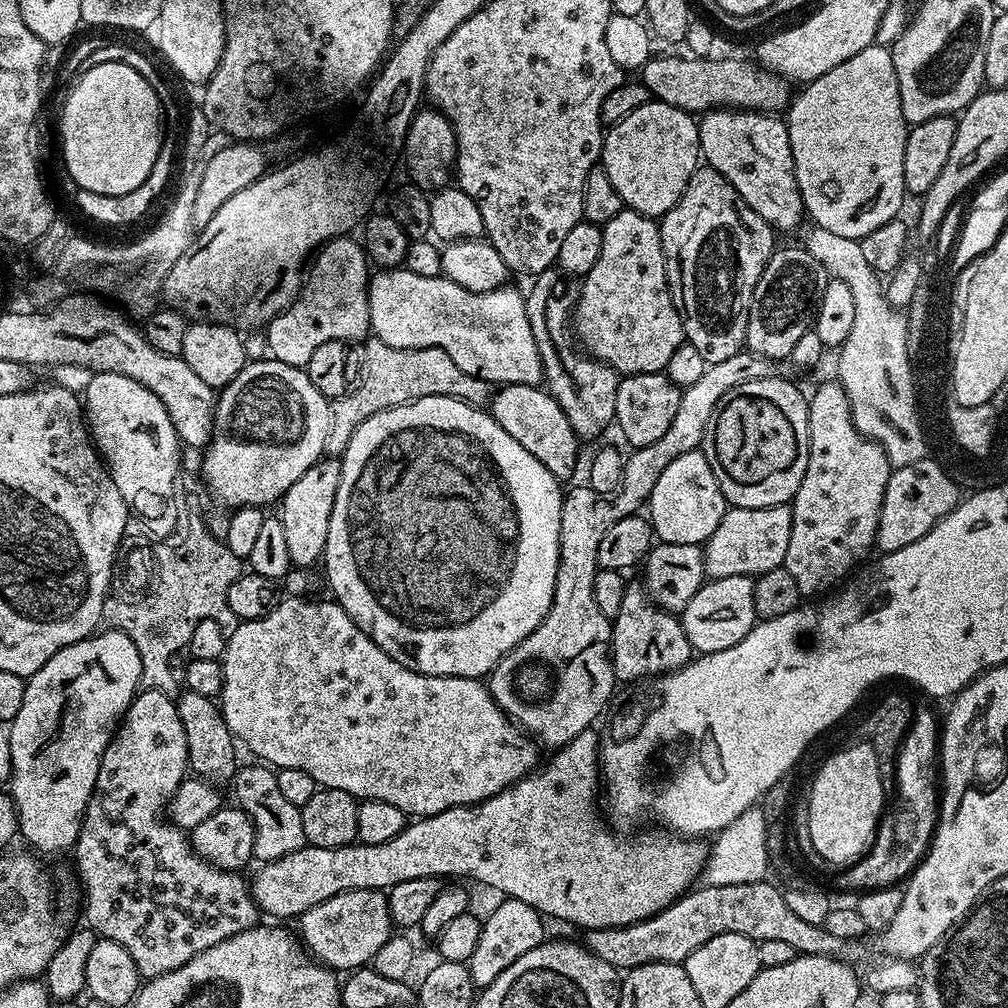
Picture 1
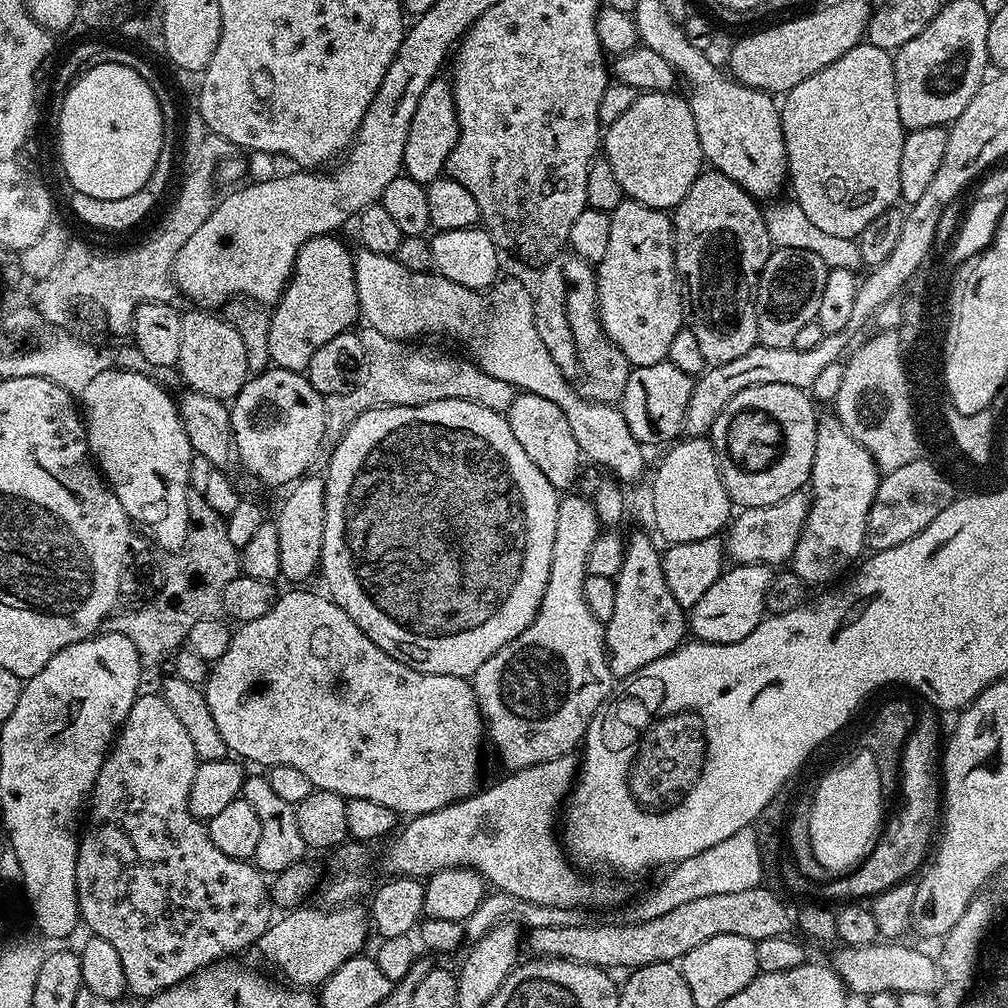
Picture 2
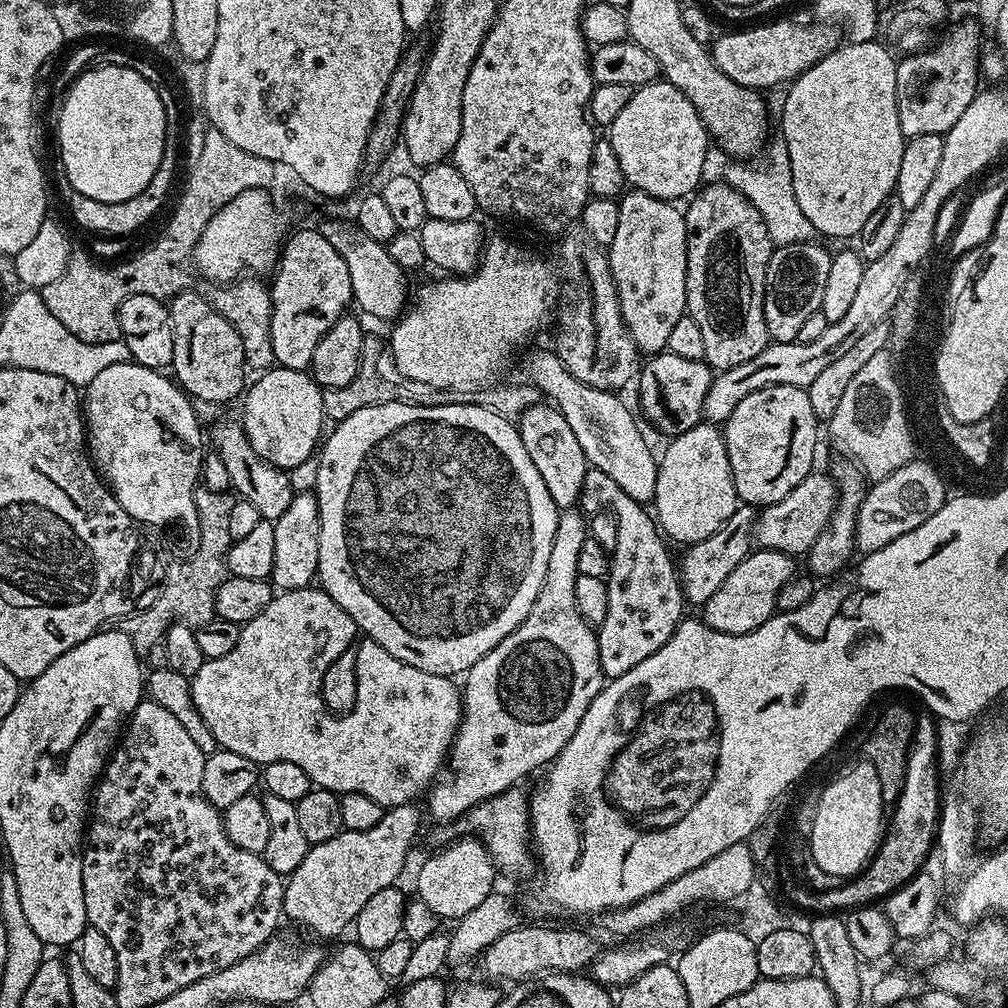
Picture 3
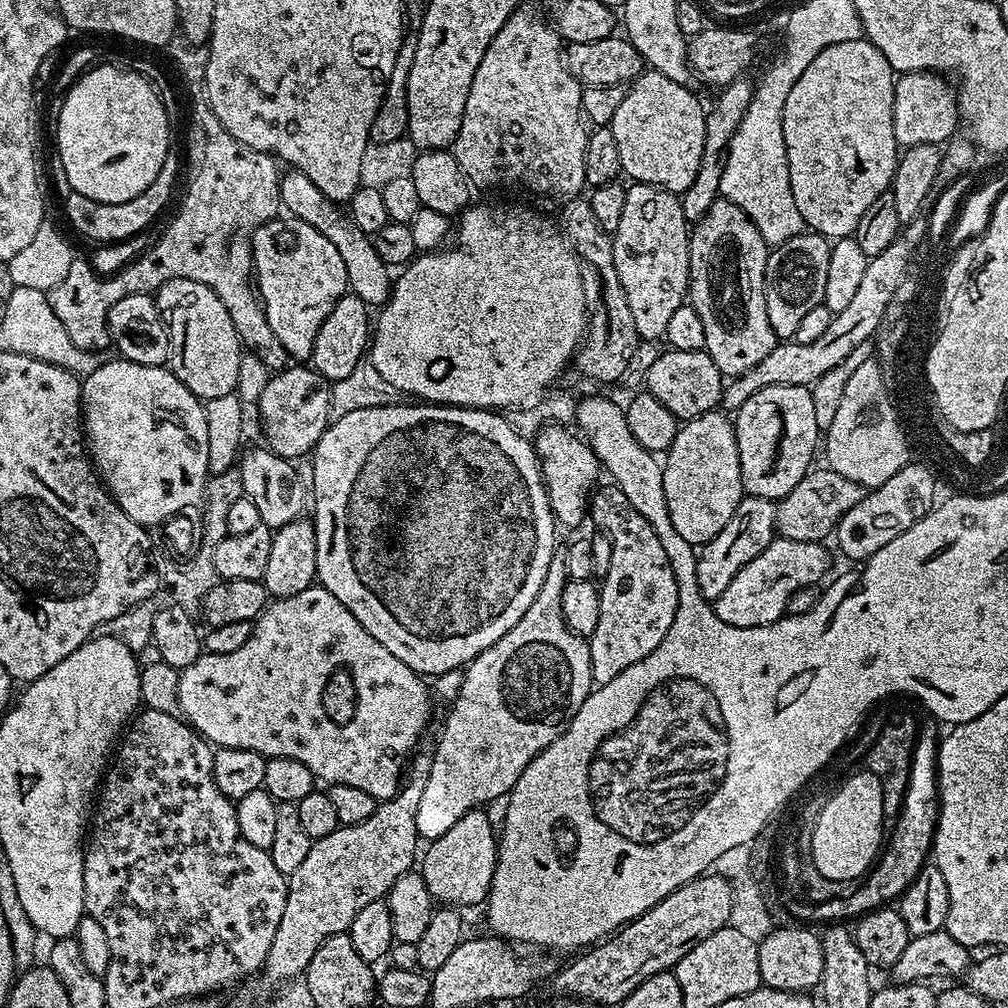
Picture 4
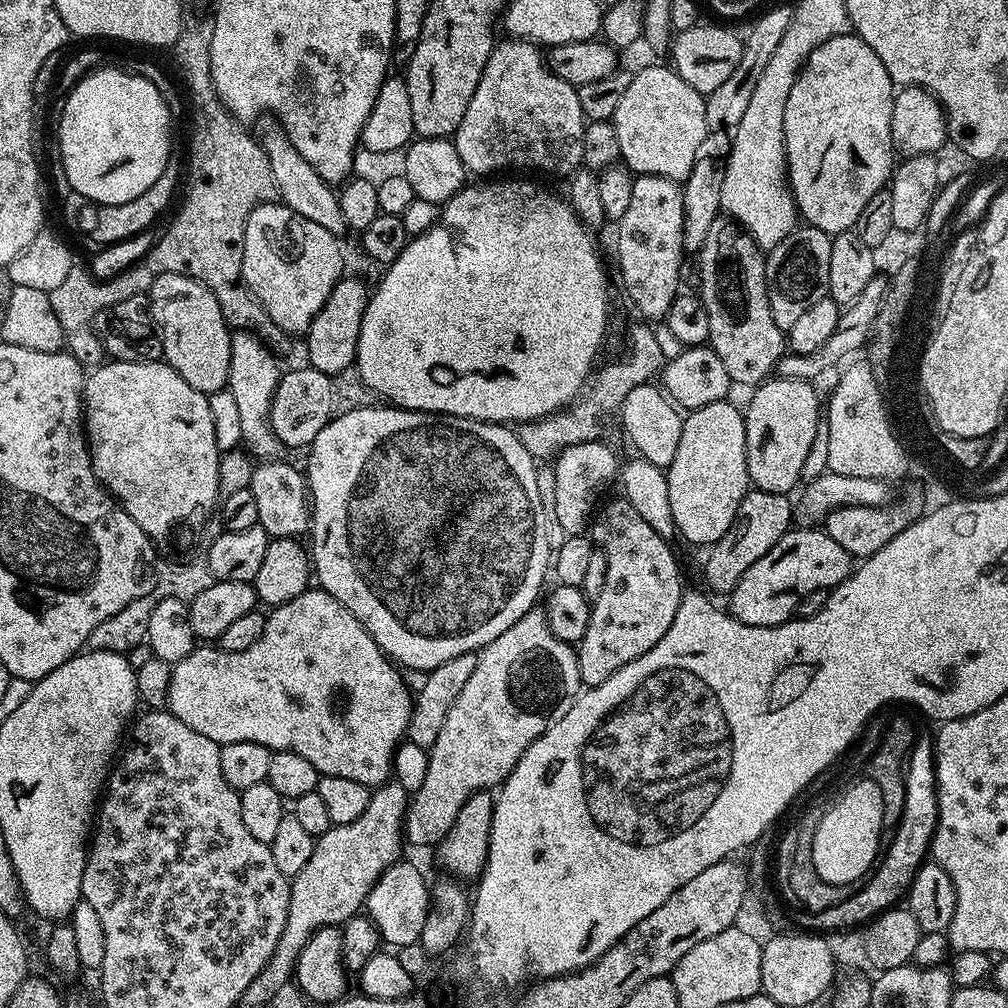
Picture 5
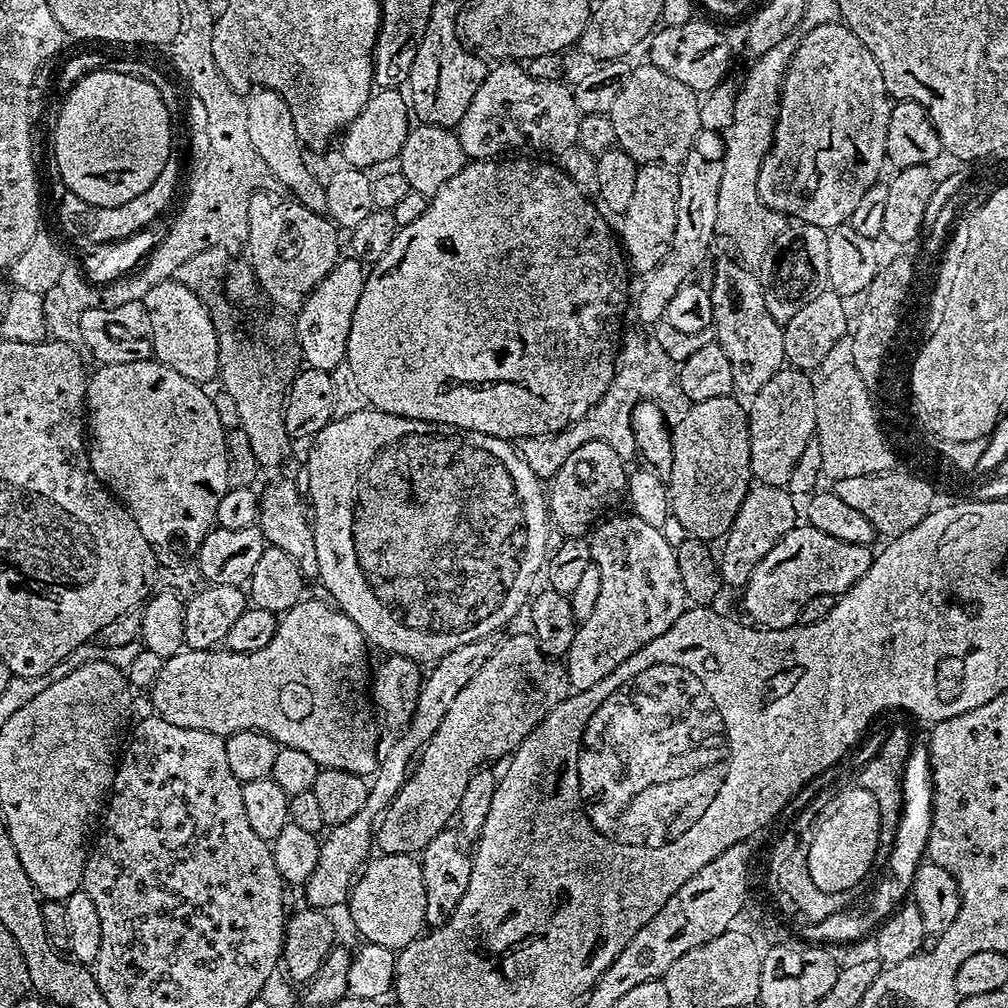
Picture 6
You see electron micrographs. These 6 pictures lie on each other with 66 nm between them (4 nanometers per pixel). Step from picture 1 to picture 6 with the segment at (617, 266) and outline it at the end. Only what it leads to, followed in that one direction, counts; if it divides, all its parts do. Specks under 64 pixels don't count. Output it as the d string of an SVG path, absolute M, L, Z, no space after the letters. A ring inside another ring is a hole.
M641 164L638 178L634 181L634 195L630 197L630 206L619 217L618 238L622 243L622 251L633 273L645 274L658 267L671 250L675 223L678 217L679 178L667 164Z

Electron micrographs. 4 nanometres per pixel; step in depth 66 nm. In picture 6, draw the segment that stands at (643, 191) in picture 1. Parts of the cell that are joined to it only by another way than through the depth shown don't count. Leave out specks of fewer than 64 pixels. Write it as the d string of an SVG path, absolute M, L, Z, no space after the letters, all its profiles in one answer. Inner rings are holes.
M650 62L643 63L633 67L610 113L617 145L626 150L626 154L630 154L630 158L634 158L639 165L679 166L702 129L701 101L697 93L682 86L678 78L670 78L670 74L658 70Z

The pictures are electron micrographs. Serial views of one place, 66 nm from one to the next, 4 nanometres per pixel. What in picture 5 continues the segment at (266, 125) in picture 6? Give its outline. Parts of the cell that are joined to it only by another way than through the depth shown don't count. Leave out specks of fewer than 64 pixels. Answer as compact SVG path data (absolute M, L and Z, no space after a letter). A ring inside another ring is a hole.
M275 131L262 136L262 147L270 162L270 174L274 178L279 203L285 204L290 210L294 210L294 214L298 214L302 218L310 218L310 222L318 222L318 226L326 226L326 230L330 230L330 234L334 234L338 238L343 237L346 225L342 218L337 189L333 185L327 184L312 169L312 164L306 162L306 158L302 158L302 154L298 154L294 150L294 146L283 131Z

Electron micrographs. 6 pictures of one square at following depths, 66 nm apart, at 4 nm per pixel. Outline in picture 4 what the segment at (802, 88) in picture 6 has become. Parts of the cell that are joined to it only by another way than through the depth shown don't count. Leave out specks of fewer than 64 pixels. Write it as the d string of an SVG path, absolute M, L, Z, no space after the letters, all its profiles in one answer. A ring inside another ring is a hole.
M867 38L826 46L814 62L802 70L802 78L794 82L794 90L786 97L782 130L788 147L794 202L798 202L798 214L802 214L811 231L829 238L852 236L870 202L891 189L898 159L892 117L895 85L890 62L886 62Z

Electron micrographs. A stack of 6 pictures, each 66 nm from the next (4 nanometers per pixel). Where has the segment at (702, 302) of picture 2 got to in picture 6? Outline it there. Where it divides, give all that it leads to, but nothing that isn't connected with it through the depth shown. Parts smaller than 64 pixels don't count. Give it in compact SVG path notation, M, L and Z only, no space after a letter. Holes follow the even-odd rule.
M724 260L716 268L716 277L710 283L714 302L712 328L715 343L720 344L722 350L726 350L726 358L730 358L735 391L741 397L751 398L758 390L762 390L762 386L766 386L766 382L770 382L770 378L774 378L774 374L785 367L782 346L784 330L766 306L761 277L756 277L750 269L743 268L748 266L740 264Z

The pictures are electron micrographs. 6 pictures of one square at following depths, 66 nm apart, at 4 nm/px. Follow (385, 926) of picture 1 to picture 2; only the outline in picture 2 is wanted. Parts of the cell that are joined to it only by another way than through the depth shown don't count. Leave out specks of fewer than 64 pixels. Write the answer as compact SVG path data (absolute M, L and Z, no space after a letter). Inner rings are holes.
M351 902L345 905L308 908L309 906L301 906L285 911L281 918L273 919L272 925L266 930L266 934L262 934L262 938L258 938L254 945L255 951L260 951L260 956L283 978L289 985L302 988L305 990L315 989L317 986L323 985L325 980L330 978L330 974L334 974L334 970L338 970L338 966L342 966L350 957L359 955L363 948L366 938L372 930L371 919L367 907L359 905L358 902Z

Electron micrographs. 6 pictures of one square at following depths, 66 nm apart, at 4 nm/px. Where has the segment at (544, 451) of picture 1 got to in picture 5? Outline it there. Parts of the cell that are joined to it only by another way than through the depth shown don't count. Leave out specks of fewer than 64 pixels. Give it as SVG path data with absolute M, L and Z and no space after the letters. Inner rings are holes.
M597 439L562 449L555 457L554 463L556 469L553 470L552 476L556 481L553 482L552 488L556 493L553 494L552 500L550 496L550 512L554 517L555 527L557 524L562 530L561 533L579 536L589 527L593 519L600 491L611 480L613 483L617 479L618 460L616 464L615 454L604 445L604 442ZM592 507L594 507L593 512Z

